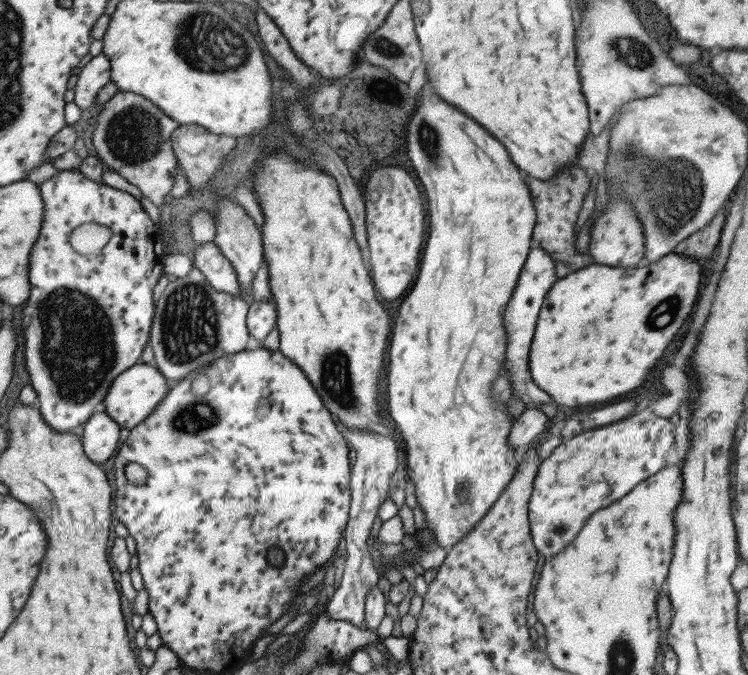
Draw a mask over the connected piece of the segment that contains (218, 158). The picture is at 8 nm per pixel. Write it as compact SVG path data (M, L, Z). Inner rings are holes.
M179 124L173 132L171 132L170 140L172 140L172 150L177 157L178 168L181 172L191 190L201 190L203 186L207 186L210 178L215 176L215 172L223 166L225 156L235 148L236 138L224 136L225 134L211 134L205 128L193 124Z

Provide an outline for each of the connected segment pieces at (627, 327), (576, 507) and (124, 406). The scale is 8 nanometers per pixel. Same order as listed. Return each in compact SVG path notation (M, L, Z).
M667 253L667 255L659 258L653 263L642 262L635 267L608 267L603 264L591 264L572 271L555 280L552 287L545 296L545 304L541 304L541 310L539 310L539 318L537 318L537 324L535 324L535 332L533 332L533 340L530 342L528 352L528 370L532 381L537 385L537 388L541 388L543 392L547 392L557 404L563 404L563 406L579 406L579 404L597 404L597 402L607 402L615 396L621 396L633 388L637 388L645 374L649 372L649 368L659 360L662 356L664 348L675 337L678 332L678 328L684 324L684 319L688 318L690 312L692 312L693 302L697 298L697 292L699 292L699 282L701 282L701 262L697 259L691 259L691 257L683 257L677 253Z
M647 406L637 414L631 414L619 422L583 432L569 440L563 440L551 452L549 458L541 460L531 484L532 490L528 498L528 525L536 552L541 554L544 559L561 553L561 550L575 538L575 534L581 530L585 520L595 510L609 506L617 498L625 496L633 486L655 472L659 472L663 468L663 462L665 462L669 450L675 444L673 430L669 419L655 416L651 407Z
M135 363L113 378L109 390L105 392L105 398L101 400L101 403L104 404L103 412L107 413L119 425L119 428L131 430L153 412L156 404L159 404L163 400L163 396L167 394L169 386L170 382L157 368L147 365L147 363Z

